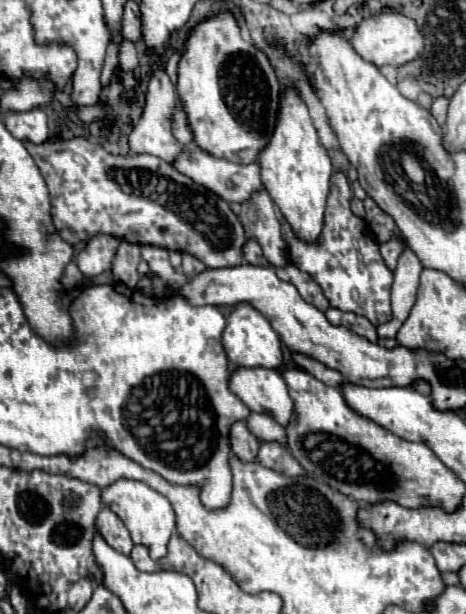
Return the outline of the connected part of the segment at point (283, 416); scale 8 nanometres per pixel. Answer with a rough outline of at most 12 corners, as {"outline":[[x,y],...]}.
{"outline":[[238,367],[230,391],[284,427],[294,413],[274,369]]}

